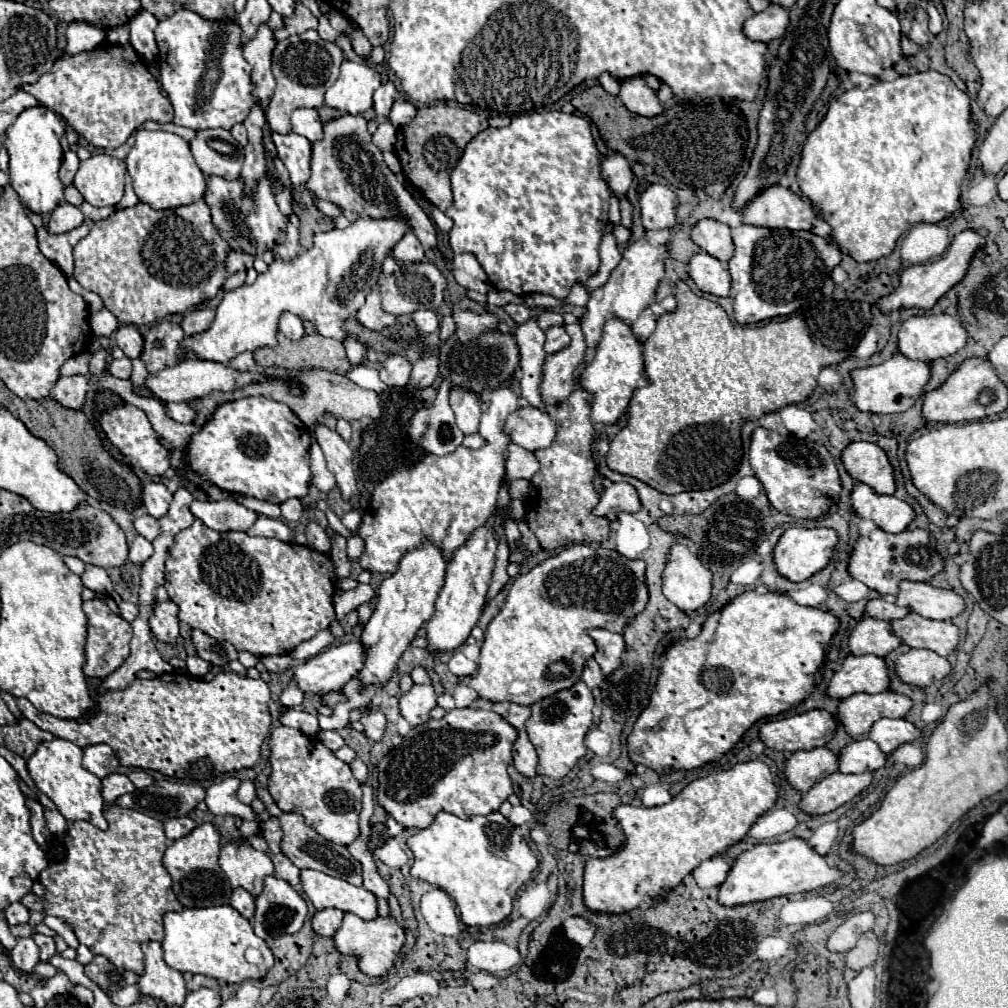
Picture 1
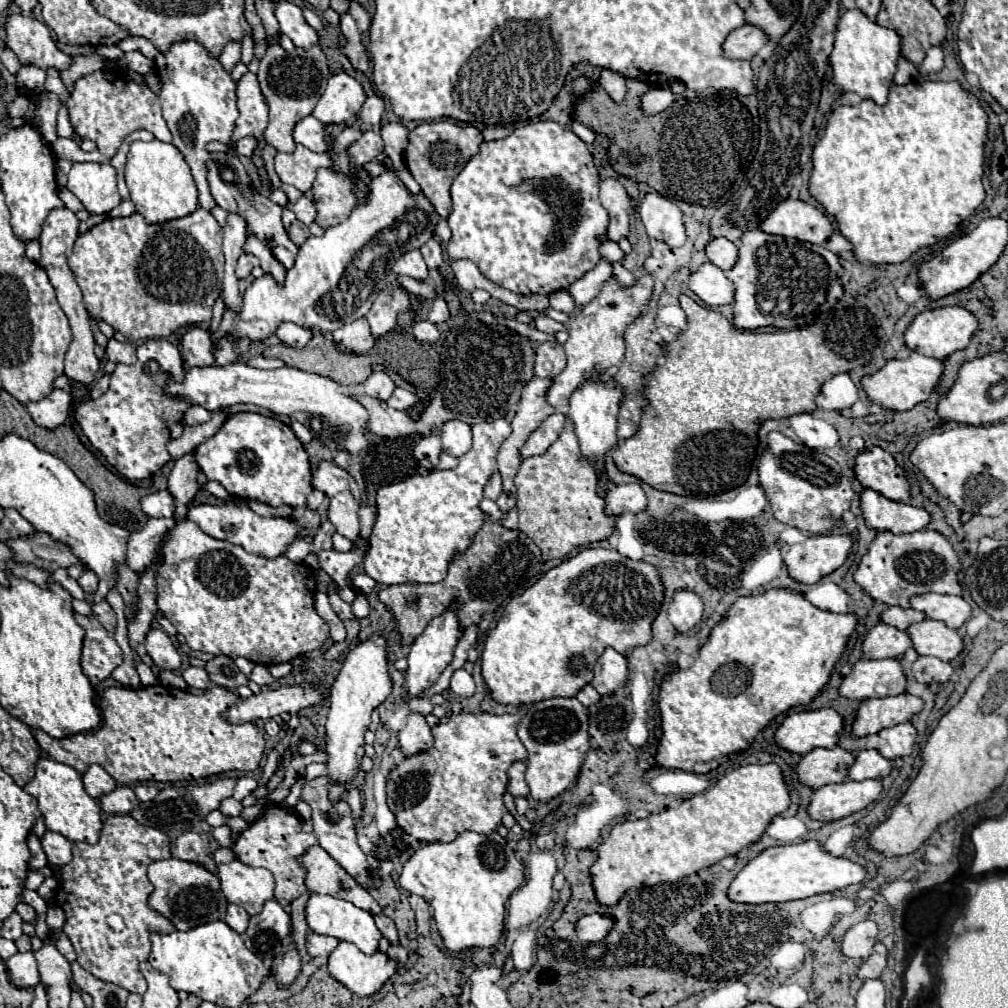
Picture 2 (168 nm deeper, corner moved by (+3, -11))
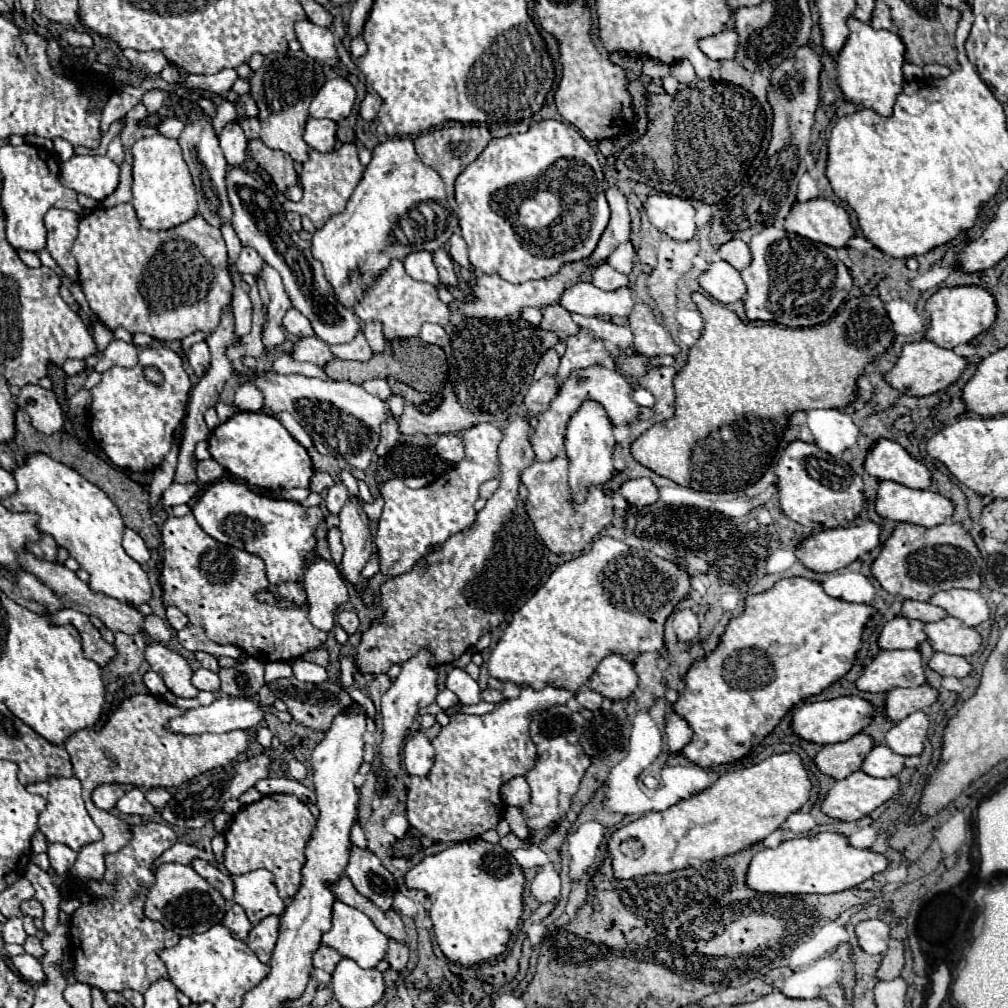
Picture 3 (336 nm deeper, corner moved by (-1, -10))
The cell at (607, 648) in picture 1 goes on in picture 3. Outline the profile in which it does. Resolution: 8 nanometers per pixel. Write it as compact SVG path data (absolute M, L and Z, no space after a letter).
M609 655L597 665L595 673L587 681L587 689L593 689L611 701L627 699L637 689L637 673L623 657Z

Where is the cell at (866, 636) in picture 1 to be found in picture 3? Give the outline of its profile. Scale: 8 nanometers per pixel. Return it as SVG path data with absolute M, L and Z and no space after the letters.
M895 617L893 621L885 623L879 635L879 647L881 649L915 649L927 639L923 625L925 623L917 619Z

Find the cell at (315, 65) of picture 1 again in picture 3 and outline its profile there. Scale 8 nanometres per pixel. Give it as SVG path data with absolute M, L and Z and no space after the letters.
M303 51L265 55L261 69L255 71L251 77L251 97L255 99L259 109L261 121L259 139L269 149L285 151L299 163L305 163L309 159L309 147L303 141L303 129L309 117L309 105L323 83L325 83L323 65L319 61L313 61Z

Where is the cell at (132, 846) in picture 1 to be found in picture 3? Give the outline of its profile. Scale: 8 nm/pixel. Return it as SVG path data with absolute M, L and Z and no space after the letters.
M147 823L147 825L133 827L131 841L117 853L105 855L107 871L105 871L103 881L89 881L79 891L77 897L83 901L83 905L71 917L71 949L73 949L73 957L75 957L73 977L79 983L87 983L87 985L97 987L105 993L107 991L123 991L123 989L135 989L139 993L145 993L151 983L167 977L167 969L165 969L163 961L159 959L159 951L177 945L179 935L171 933L157 921L149 921L143 915L143 903L145 903L149 887L155 881L155 875L151 873L153 861L159 859L163 855L163 851L171 849L175 841L177 841L177 837L175 837L173 829L167 825Z

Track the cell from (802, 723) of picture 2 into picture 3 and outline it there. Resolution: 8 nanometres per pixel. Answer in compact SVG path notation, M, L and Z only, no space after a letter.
M845 695L845 697L837 697L837 699L805 703L795 711L791 729L801 739L807 739L807 741L813 741L813 743L819 743L819 745L839 743L839 741L847 741L853 735L857 735L859 731L863 731L871 723L873 711L875 711L875 707L869 701L865 701L863 697L857 697L857 695Z

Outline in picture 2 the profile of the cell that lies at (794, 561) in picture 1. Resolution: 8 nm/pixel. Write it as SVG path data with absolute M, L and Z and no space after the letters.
M825 534L825 536L809 536L801 544L781 544L781 558L787 564L789 576L801 584L815 584L833 570L837 570L851 550L851 536L847 534Z

